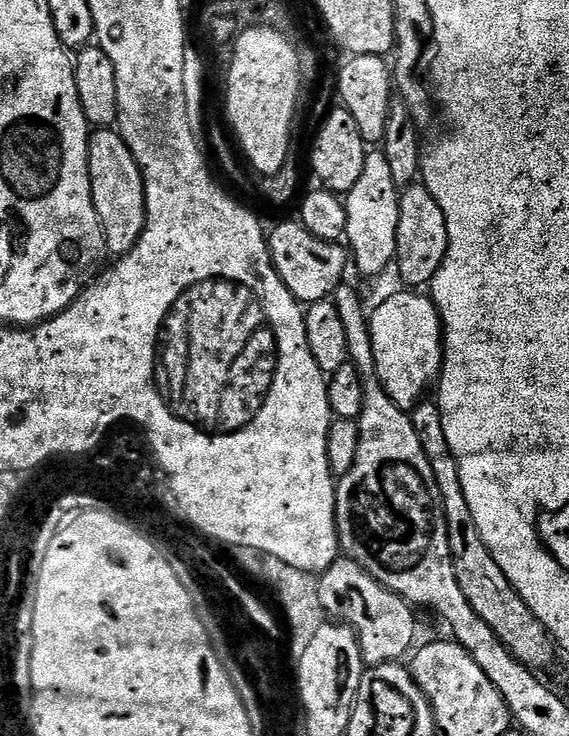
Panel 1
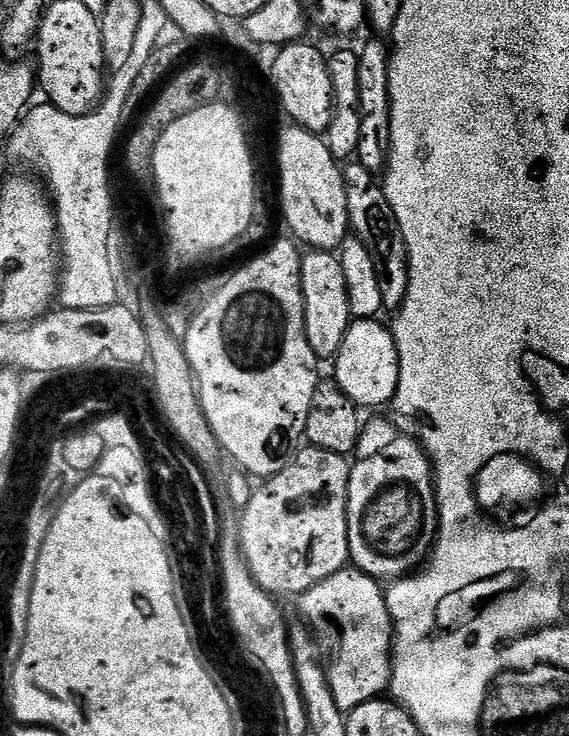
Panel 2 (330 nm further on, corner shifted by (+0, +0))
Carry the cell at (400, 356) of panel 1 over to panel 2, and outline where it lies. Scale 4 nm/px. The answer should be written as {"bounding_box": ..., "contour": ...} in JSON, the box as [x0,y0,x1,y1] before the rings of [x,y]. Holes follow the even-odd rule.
{"bounding_box":[334,318,400,410],"contour":[[[376,318],[353,319],[352,325],[346,330],[346,338],[342,338],[340,353],[334,357],[334,379],[337,386],[364,410],[380,408],[383,404],[391,405],[398,390],[400,359],[396,339],[392,337],[391,327],[387,323],[379,324],[380,322]]]}

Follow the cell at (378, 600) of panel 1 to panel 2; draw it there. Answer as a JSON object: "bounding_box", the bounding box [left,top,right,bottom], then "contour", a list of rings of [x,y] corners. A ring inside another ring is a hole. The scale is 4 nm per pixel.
{"bounding_box":[298,566,392,714],"contour":[[[346,566],[338,574],[318,582],[309,592],[298,597],[300,612],[305,616],[311,631],[321,645],[336,644],[336,657],[327,665],[327,679],[334,701],[344,714],[352,712],[362,702],[383,697],[392,682],[392,619],[388,609],[385,589],[374,579],[355,566]]]}

